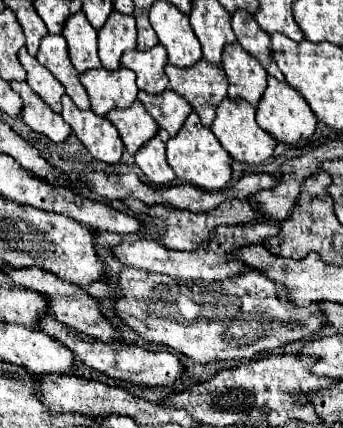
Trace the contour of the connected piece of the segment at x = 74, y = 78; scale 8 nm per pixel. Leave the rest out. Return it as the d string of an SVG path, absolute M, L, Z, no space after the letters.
M49 34L49 36L45 36L41 40L37 60L59 78L59 82L65 86L65 92L71 96L71 100L81 110L89 108L87 92L85 92L83 84L79 82L79 74L75 72L71 60L67 56L67 42L65 42L65 38L61 34L55 34L55 36Z

